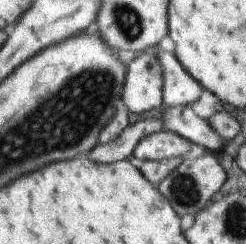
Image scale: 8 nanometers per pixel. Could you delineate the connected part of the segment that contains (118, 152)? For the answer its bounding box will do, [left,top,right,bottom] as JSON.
[89,118,162,164]

